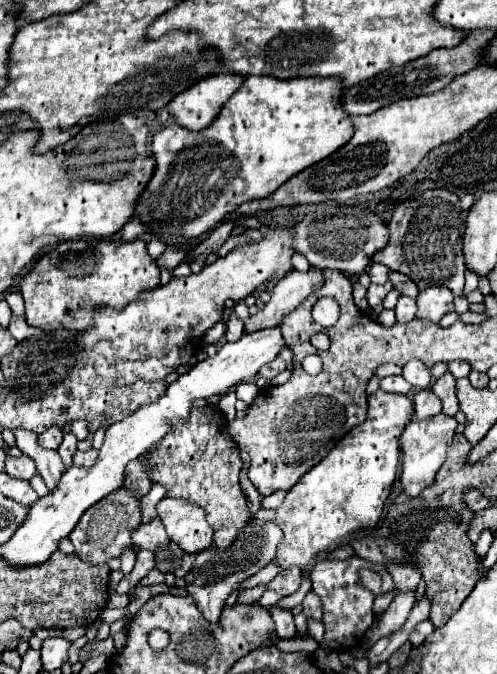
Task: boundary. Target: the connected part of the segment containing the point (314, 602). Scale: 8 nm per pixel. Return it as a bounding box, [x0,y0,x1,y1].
[302,591,322,619]

